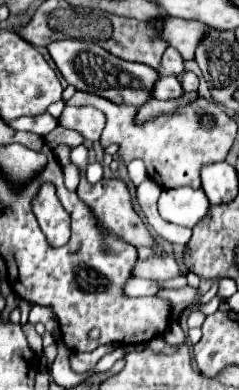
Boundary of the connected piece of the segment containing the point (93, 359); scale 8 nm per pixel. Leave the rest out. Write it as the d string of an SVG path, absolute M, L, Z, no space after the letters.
M106 344L98 346L96 351L92 351L92 353L72 353L70 355L70 365L76 371L88 371L88 369L92 369L98 363L98 359L102 355L112 352L116 346L116 344Z

